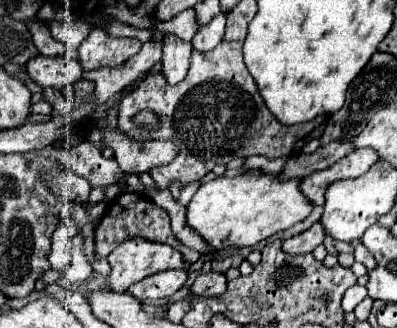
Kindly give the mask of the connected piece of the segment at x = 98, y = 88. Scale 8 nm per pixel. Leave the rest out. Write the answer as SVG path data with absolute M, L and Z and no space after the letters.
M143 44L141 52L121 64L117 70L89 70L83 76L95 80L93 102L107 102L113 98L111 94L121 92L123 88L131 86L139 76L149 72L155 62L161 60L161 44Z

